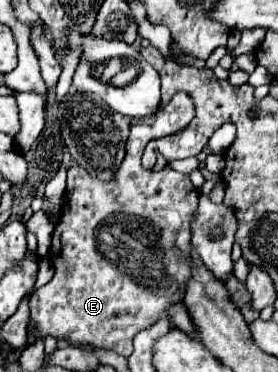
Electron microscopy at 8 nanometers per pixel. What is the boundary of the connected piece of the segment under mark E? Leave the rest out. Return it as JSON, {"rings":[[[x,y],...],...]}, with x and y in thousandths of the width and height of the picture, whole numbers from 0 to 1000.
{"rings":[[[665,247],[633,250],[604,280],[576,285],[561,317],[554,317],[554,333],[482,333],[475,349],[468,349],[468,371],[460,371],[460,387],[453,387],[453,425],[439,435],[439,446],[424,452],[417,462],[417,484],[403,489],[360,489],[345,478],[331,478],[324,468],[309,468],[302,452],[281,452],[273,441],[245,457],[245,489],[237,489],[237,522],[230,522],[230,548],[223,548],[223,570],[216,570],[216,586],[209,586],[209,602],[194,613],[194,629],[187,629],[187,661],[180,661],[180,699],[201,720],[201,737],[194,747],[151,769],[151,774],[129,774],[101,806],[108,817],[108,866],[122,866],[122,882],[137,892],[144,909],[165,909],[165,903],[187,903],[187,909],[237,909],[252,919],[309,919],[309,925],[331,925],[331,930],[353,930],[353,935],[374,935],[374,941],[410,941],[439,957],[468,957],[475,952],[475,909],[504,892],[540,882],[568,863],[568,847],[586,839],[612,817],[626,812],[655,809],[662,796],[669,753],[683,747],[683,710],[676,710],[676,683],[691,672],[691,656],[683,656],[683,640],[691,640],[691,586],[698,586],[698,565],[712,554],[712,527],[719,516],[698,505],[683,473],[669,468],[640,468],[626,462],[619,452],[583,452],[568,462],[547,462],[547,457],[518,457],[511,441],[504,441],[504,425],[511,425],[511,409],[518,409],[518,392],[547,376],[547,371],[583,371],[583,366],[604,366],[604,360],[633,360],[647,355],[669,333],[683,333],[683,323],[698,317],[698,274],[676,253]]]}

